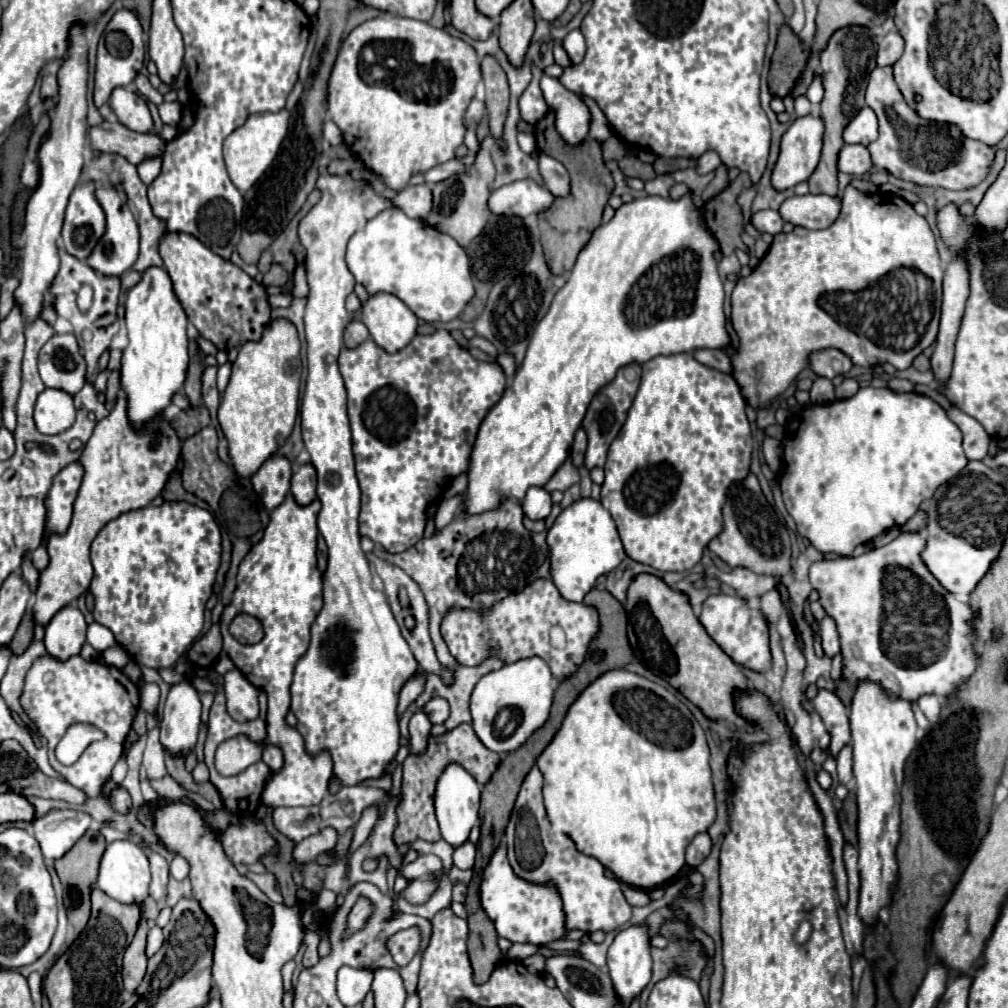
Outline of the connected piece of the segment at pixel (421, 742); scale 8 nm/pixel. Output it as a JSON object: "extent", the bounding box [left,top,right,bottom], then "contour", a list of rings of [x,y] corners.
{"extent":[410,710,430,754],"contour":[[[416,710],[414,716],[410,718],[410,752],[422,754],[430,736],[430,720],[424,710]]]}

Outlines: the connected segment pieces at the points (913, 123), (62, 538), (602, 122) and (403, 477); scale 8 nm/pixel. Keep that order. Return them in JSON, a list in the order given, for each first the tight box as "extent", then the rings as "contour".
[{"extent":[868,68,994,190],"contour":[[[874,68],[868,92],[868,106],[876,112],[880,124],[880,136],[876,142],[868,144],[872,164],[876,168],[888,170],[892,176],[906,182],[922,186],[942,186],[948,190],[964,190],[980,184],[994,160],[994,150],[978,140],[968,140],[960,134],[956,126],[936,124],[932,120],[922,120],[908,108],[896,82],[892,78],[892,68]]]},{"extent":[34,396,182,624],"contour":[[[120,396],[114,410],[96,424],[94,434],[90,438],[90,442],[84,446],[82,454],[80,454],[80,466],[84,468],[84,478],[82,478],[82,486],[78,490],[76,502],[74,502],[74,516],[72,522],[68,526],[68,530],[64,534],[50,534],[46,548],[50,554],[50,564],[44,572],[40,572],[40,582],[38,582],[38,590],[36,590],[36,604],[34,604],[34,618],[40,624],[48,624],[50,618],[68,602],[72,602],[74,598],[78,598],[80,594],[84,594],[90,586],[92,580],[92,564],[90,564],[90,544],[96,536],[96,532],[108,522],[114,520],[116,516],[130,512],[130,510],[138,510],[148,506],[156,496],[160,496],[162,488],[166,486],[170,474],[174,472],[174,468],[178,466],[180,460],[180,452],[182,452],[182,440],[178,436],[178,432],[172,426],[172,420],[168,420],[168,416],[164,412],[160,412],[156,418],[152,418],[150,422],[146,422],[142,428],[136,428],[130,418],[128,418],[128,400],[126,396]]]},{"extent":[582,96,612,142],"contour":[[[582,96],[582,100],[588,104],[588,108],[590,108],[590,112],[592,112],[590,138],[594,138],[594,140],[598,140],[598,142],[610,138],[610,136],[612,136],[612,128],[608,126],[608,120],[606,120],[606,116],[602,114],[602,110],[598,108],[598,104],[596,104],[592,98],[584,98],[584,96]]]},{"extent":[338,330,506,554],"contour":[[[448,330],[414,336],[408,346],[394,354],[368,338],[356,348],[342,348],[338,362],[348,390],[352,448],[362,490],[360,536],[370,538],[390,554],[406,552],[422,538],[428,504],[440,500],[446,486],[468,470],[478,426],[506,388],[504,370],[498,362],[476,360],[466,348],[458,346]]]}]

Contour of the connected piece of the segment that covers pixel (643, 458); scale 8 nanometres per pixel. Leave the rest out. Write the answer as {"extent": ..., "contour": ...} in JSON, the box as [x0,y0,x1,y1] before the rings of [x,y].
{"extent":[602,354,752,572],"contour":[[[676,354],[676,356],[656,356],[648,362],[642,364],[642,382],[638,388],[638,394],[632,402],[632,408],[628,410],[628,418],[618,434],[618,438],[612,442],[610,450],[608,450],[608,460],[604,466],[606,472],[606,480],[602,484],[602,506],[610,512],[610,516],[616,522],[616,528],[620,532],[622,544],[626,554],[632,560],[638,560],[642,564],[650,564],[656,570],[662,572],[684,572],[690,570],[694,564],[700,562],[702,558],[702,550],[706,548],[706,544],[720,534],[722,530],[722,506],[726,500],[726,492],[728,486],[736,480],[742,480],[748,470],[750,470],[750,454],[752,454],[752,436],[750,436],[750,424],[746,418],[746,410],[744,410],[744,398],[740,392],[740,386],[734,378],[730,378],[724,372],[718,372],[714,368],[708,368],[704,364],[700,364],[692,354]]]}

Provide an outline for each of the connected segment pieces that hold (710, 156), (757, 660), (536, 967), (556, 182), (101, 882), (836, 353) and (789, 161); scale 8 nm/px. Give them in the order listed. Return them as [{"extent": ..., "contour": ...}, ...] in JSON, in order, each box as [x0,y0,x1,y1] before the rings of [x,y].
[{"extent":[696,152,720,172],"contour":[[[706,152],[696,160],[696,172],[714,172],[720,166],[720,160],[716,158],[714,152]]]},{"extent":[700,594,770,672],"contour":[[[714,594],[708,596],[700,622],[710,634],[710,638],[736,662],[746,668],[764,672],[770,666],[770,648],[768,648],[768,626],[764,622],[764,614],[760,610],[752,610],[744,598],[740,596],[726,596],[726,594]]]},{"extent":[524,954,544,974],"contour":[[[534,954],[534,956],[526,958],[524,964],[526,964],[526,968],[530,972],[536,972],[536,974],[542,974],[544,972],[544,956],[540,956],[540,954]]]},{"extent":[538,154,570,196],"contour":[[[540,154],[538,156],[538,170],[544,180],[544,186],[554,194],[554,196],[568,196],[570,192],[570,176],[566,168],[554,160],[552,156]]]},{"extent":[96,840,150,904],"contour":[[[116,840],[106,844],[96,884],[104,894],[108,894],[114,900],[120,900],[126,904],[130,902],[142,904],[148,896],[148,884],[150,884],[150,864],[148,864],[146,852],[132,840]]]},{"extent":[808,348,852,378],"contour":[[[828,348],[828,350],[818,350],[812,352],[808,356],[808,368],[816,374],[816,376],[824,376],[824,378],[834,378],[838,374],[846,374],[852,368],[852,362],[846,354],[842,354],[840,350]]]},{"extent":[772,116,824,192],"contour":[[[802,116],[802,118],[794,120],[794,124],[782,136],[780,156],[778,156],[778,162],[772,170],[772,188],[774,190],[784,192],[788,188],[794,188],[800,182],[806,182],[812,176],[812,172],[820,160],[822,134],[824,134],[824,124],[822,124],[820,116]]]}]

